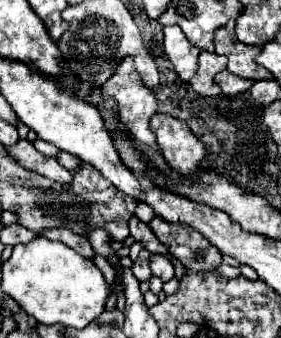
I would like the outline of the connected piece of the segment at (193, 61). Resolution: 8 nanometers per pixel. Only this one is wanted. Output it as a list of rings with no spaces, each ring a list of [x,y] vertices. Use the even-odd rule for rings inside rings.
[[[176,24],[164,26],[164,52],[174,64],[174,70],[182,80],[190,80],[196,74],[200,48],[188,42],[184,32]]]

